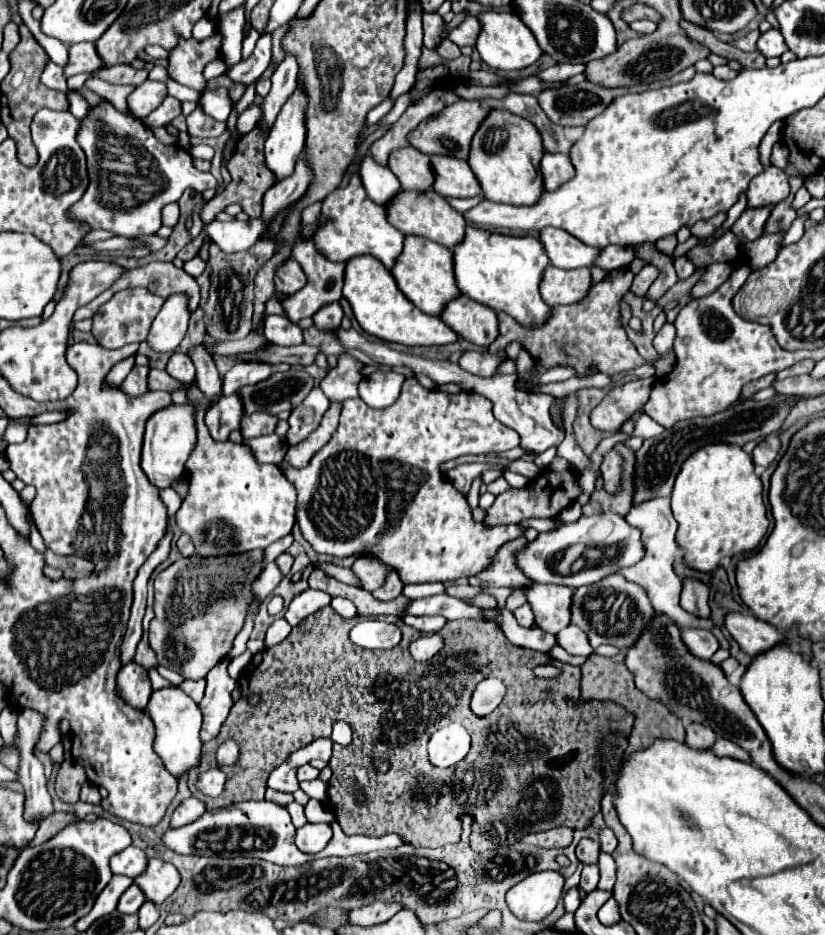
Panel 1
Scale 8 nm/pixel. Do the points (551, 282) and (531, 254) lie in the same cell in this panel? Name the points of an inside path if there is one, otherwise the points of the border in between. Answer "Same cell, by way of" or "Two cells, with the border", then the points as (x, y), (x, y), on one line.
Two cells, with the border (551, 264), (544, 271), (539, 290), (544, 301), (553, 308)

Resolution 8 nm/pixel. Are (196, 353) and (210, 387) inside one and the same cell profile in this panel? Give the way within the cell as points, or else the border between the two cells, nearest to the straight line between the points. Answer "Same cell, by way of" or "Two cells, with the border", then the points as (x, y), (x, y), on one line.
Same cell, by way of (208, 387)

